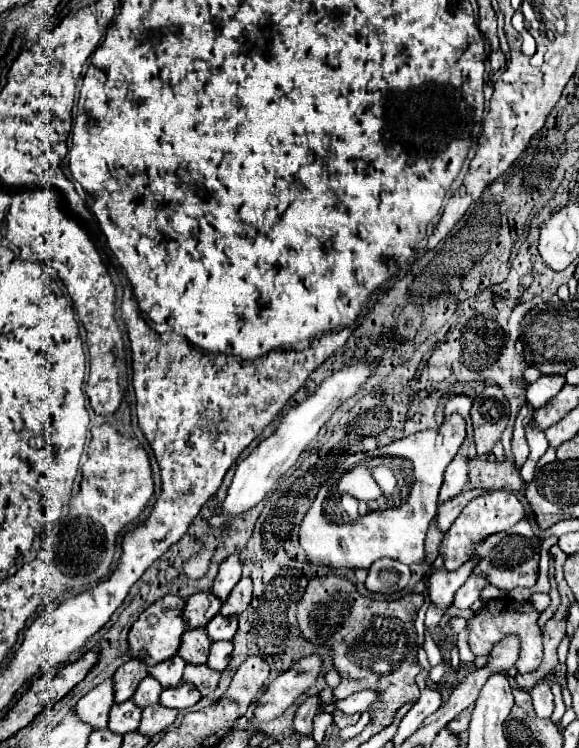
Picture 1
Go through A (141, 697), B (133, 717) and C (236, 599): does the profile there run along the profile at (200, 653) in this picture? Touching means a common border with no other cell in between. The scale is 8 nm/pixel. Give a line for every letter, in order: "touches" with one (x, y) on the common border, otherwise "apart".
A: apart
B: apart
C: apart

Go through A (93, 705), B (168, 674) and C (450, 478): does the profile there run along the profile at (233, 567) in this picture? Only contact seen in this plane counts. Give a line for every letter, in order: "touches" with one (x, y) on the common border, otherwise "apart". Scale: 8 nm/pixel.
A: apart
B: apart
C: apart

